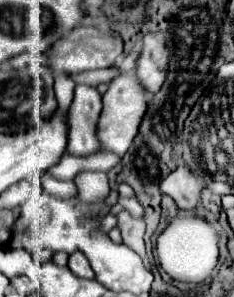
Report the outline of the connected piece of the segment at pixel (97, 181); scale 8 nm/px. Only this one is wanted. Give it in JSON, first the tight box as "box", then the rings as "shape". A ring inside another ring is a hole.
{"box":[79,172,109,202],"shape":[[[81,172],[79,174],[79,198],[95,202],[109,194],[109,180],[105,172]]]}

